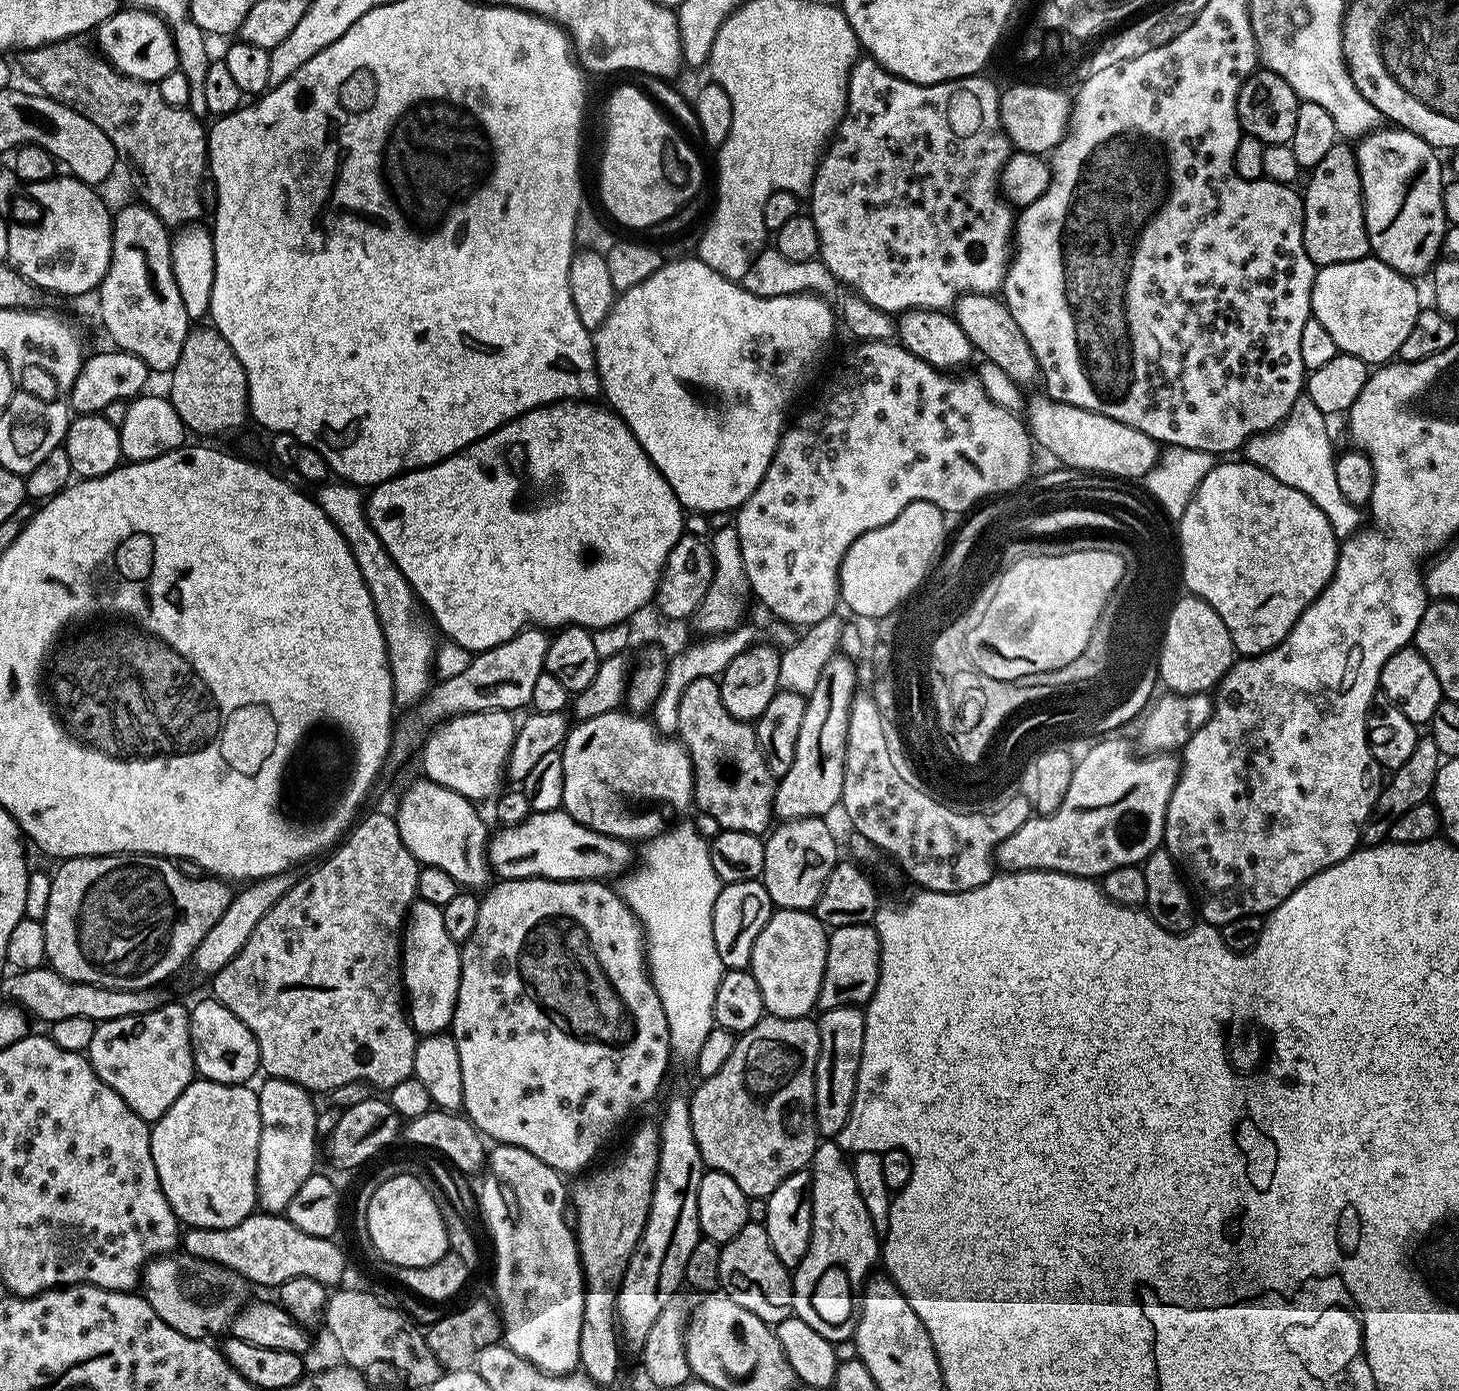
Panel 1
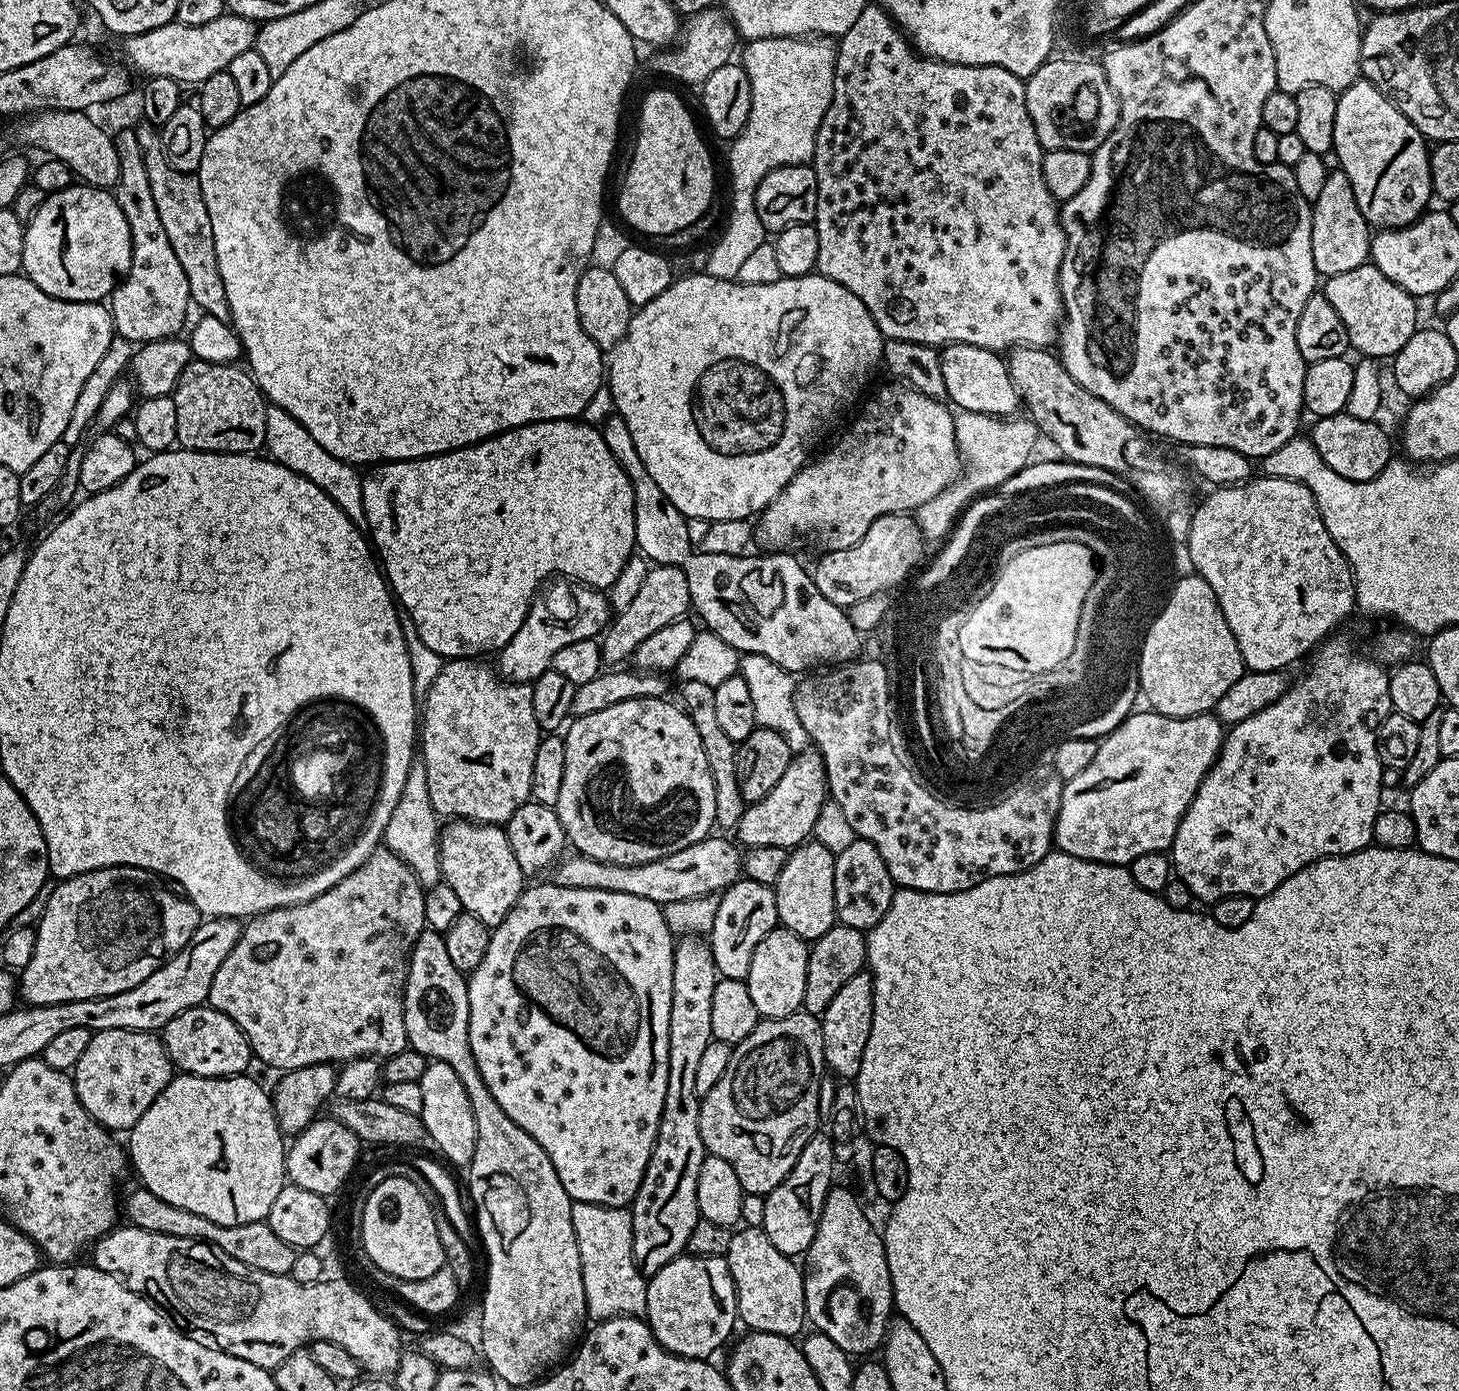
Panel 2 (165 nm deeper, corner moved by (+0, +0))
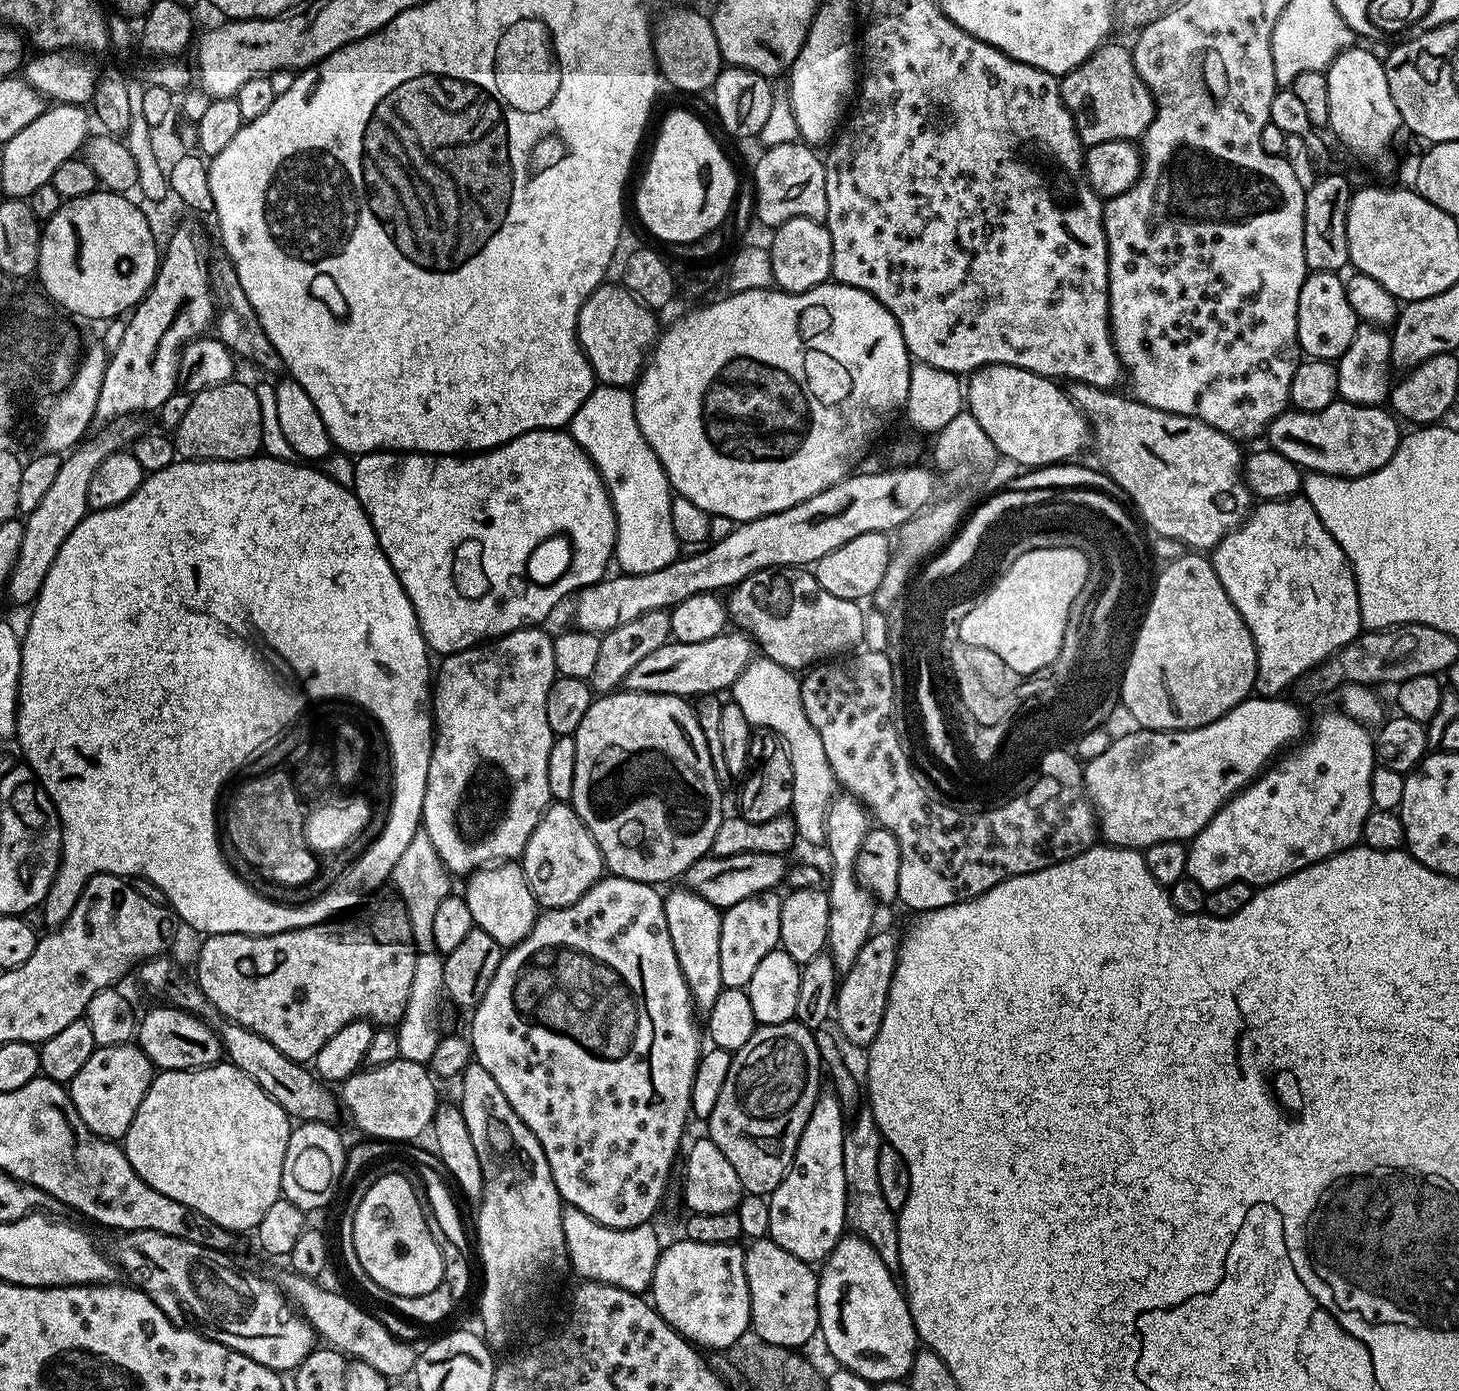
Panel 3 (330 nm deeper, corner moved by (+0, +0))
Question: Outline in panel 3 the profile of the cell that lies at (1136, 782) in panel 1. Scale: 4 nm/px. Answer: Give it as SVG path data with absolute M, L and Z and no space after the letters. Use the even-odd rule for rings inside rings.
M1253 695L1201 728L1181 732L1135 730L1125 736L1117 735L1104 753L1083 765L1084 791L1092 802L1103 843L1143 850L1154 846L1154 842L1191 841L1227 800L1251 784L1285 749L1305 735L1301 705L1284 699L1288 698Z

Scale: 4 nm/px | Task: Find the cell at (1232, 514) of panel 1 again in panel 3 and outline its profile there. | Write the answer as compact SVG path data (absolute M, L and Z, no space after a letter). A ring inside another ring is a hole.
M1297 494L1289 500L1265 500L1257 503L1248 513L1247 520L1234 531L1228 532L1217 542L1216 547L1211 549L1210 559L1214 570L1218 574L1218 582L1222 582L1222 590L1234 602L1238 614L1242 614L1242 622L1250 630L1256 647L1256 686L1255 691L1262 696L1279 697L1281 694L1293 687L1301 676L1305 676L1311 668L1316 668L1324 660L1329 660L1335 652L1341 652L1351 640L1355 640L1362 631L1360 623L1360 603L1358 602L1358 590L1356 589L1356 575L1352 572L1352 565L1349 564L1342 546L1326 530L1322 518L1314 510L1314 506L1303 495Z

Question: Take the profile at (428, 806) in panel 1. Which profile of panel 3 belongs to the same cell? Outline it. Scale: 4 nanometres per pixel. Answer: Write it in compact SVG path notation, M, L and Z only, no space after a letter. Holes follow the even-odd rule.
M501 862L495 866L482 867L471 873L466 883L468 885L462 889L462 895L466 906L470 906L473 925L486 930L486 934L490 934L490 938L494 938L501 948L512 948L522 942L526 934L530 934L538 915L538 905L519 863Z

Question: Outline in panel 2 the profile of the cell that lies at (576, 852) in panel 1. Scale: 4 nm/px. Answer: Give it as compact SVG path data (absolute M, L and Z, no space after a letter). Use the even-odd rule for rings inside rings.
M709 834L702 842L686 846L686 850L677 850L675 854L670 854L666 858L658 858L654 862L638 866L607 864L589 856L572 854L572 857L569 855L555 869L557 872L554 880L557 884L571 888L614 890L618 894L634 894L637 898L650 898L650 902L661 906L683 900L696 900L700 896L720 894L741 879L742 852L731 839L723 840L716 835Z

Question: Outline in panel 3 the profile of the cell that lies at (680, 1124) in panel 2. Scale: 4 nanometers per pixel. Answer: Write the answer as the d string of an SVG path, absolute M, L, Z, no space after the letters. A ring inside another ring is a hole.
M676 886L672 893L664 896L664 909L666 910L666 930L670 930L670 942L674 942L674 954L678 954L678 966L682 976L686 978L686 986L692 995L695 1011L707 1014L718 1002L718 994L725 988L722 982L722 912L715 908L706 898L697 892L691 892L687 886Z

